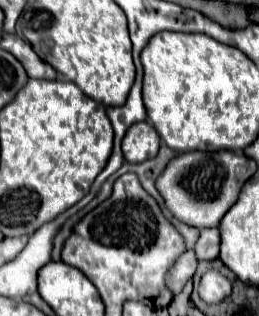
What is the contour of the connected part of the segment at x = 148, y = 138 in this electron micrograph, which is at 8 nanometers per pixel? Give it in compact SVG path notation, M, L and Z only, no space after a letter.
M148 121L134 123L122 139L122 153L124 159L130 163L142 163L146 159L152 159L158 153L158 147L160 137Z

